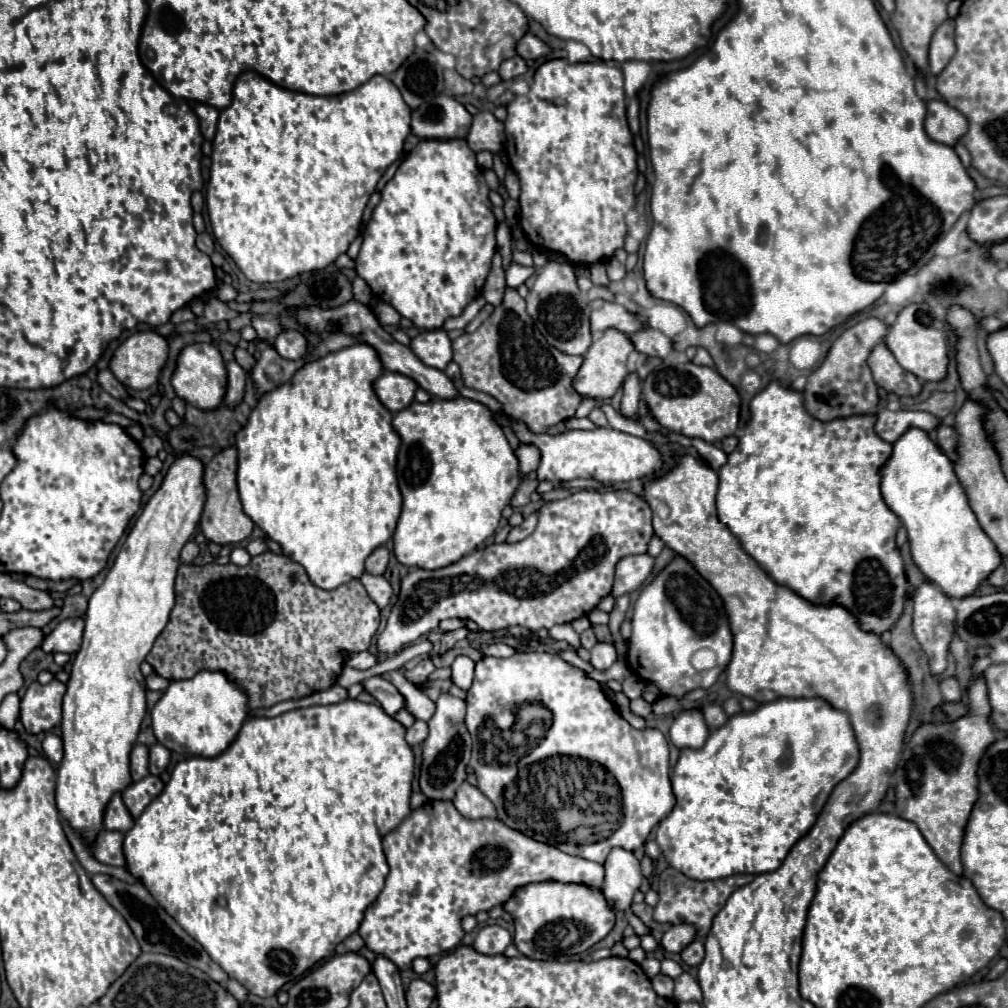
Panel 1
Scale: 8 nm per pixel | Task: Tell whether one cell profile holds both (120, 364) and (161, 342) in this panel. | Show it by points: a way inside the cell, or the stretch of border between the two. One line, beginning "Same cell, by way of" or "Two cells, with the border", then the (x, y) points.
Same cell, by way of (120, 355)

